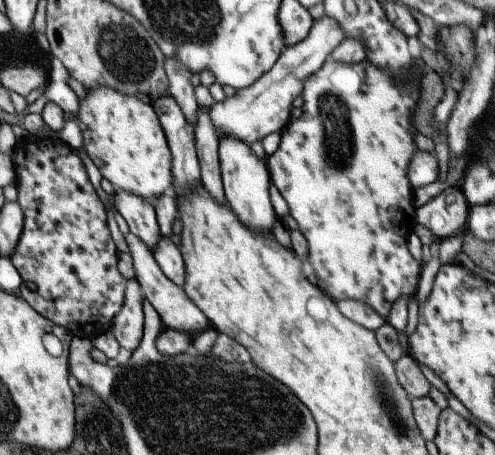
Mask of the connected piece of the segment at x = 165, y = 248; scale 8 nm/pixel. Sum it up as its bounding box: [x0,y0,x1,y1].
[153,235,186,287]

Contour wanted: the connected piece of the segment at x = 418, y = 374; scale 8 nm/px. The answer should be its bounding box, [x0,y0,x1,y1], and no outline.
[394,354,431,399]

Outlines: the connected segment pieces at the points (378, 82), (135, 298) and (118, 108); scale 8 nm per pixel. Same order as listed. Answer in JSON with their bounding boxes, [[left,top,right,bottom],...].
[[266,56,426,318],[110,278,145,351],[79,87,173,207]]

